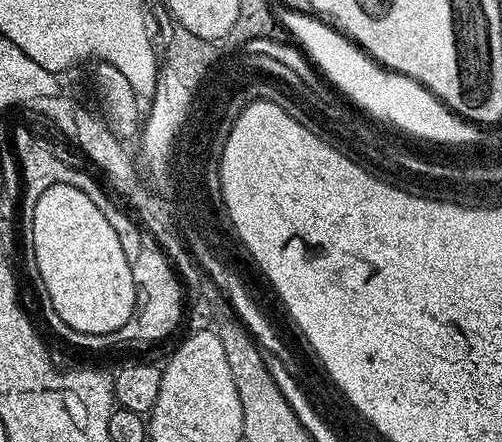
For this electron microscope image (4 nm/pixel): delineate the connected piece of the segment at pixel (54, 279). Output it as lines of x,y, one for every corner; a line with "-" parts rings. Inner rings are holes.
51,185
34,203
30,211
32,217
32,257
44,284
51,312
62,319
62,323
76,325
83,333
104,335
104,329
116,329
128,309
132,309
132,277
128,277
128,265
124,265
124,253
116,245
116,233
108,229
112,221
104,221
102,211
96,213
94,199
90,195
80,197
78,187
70,185

